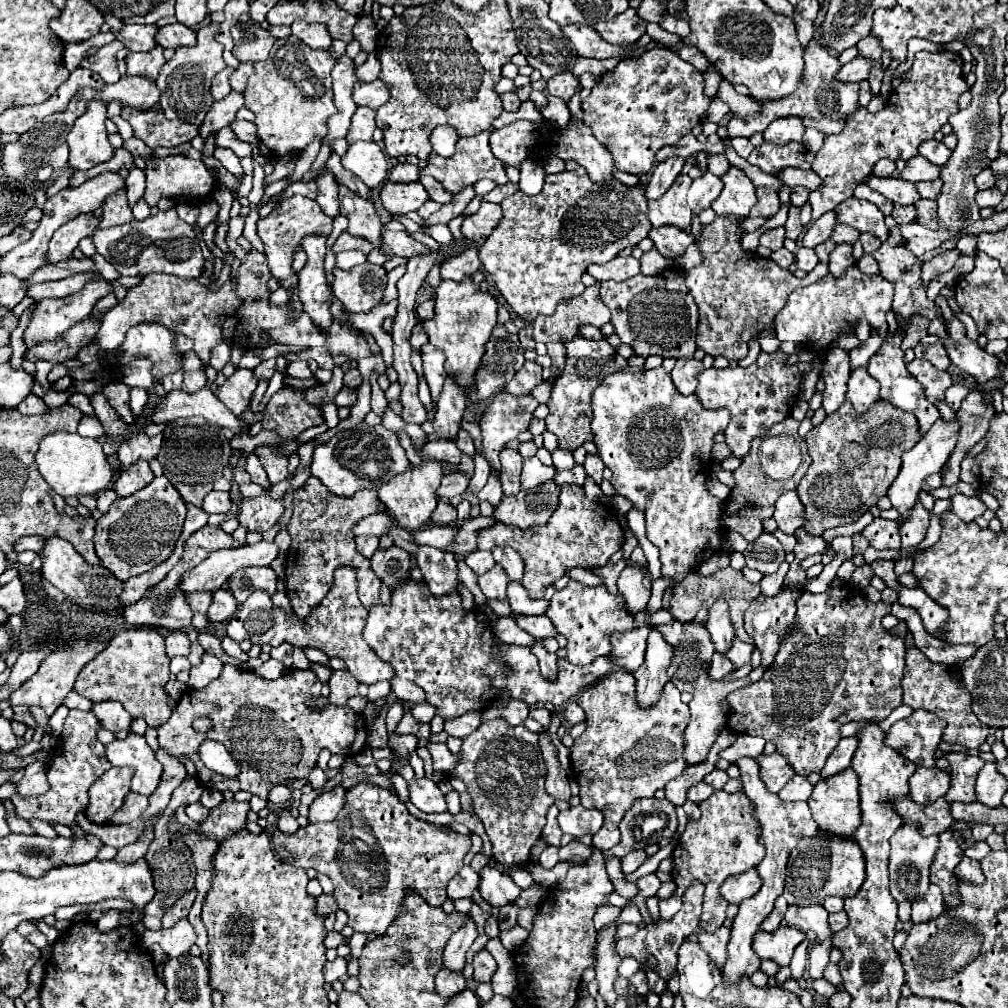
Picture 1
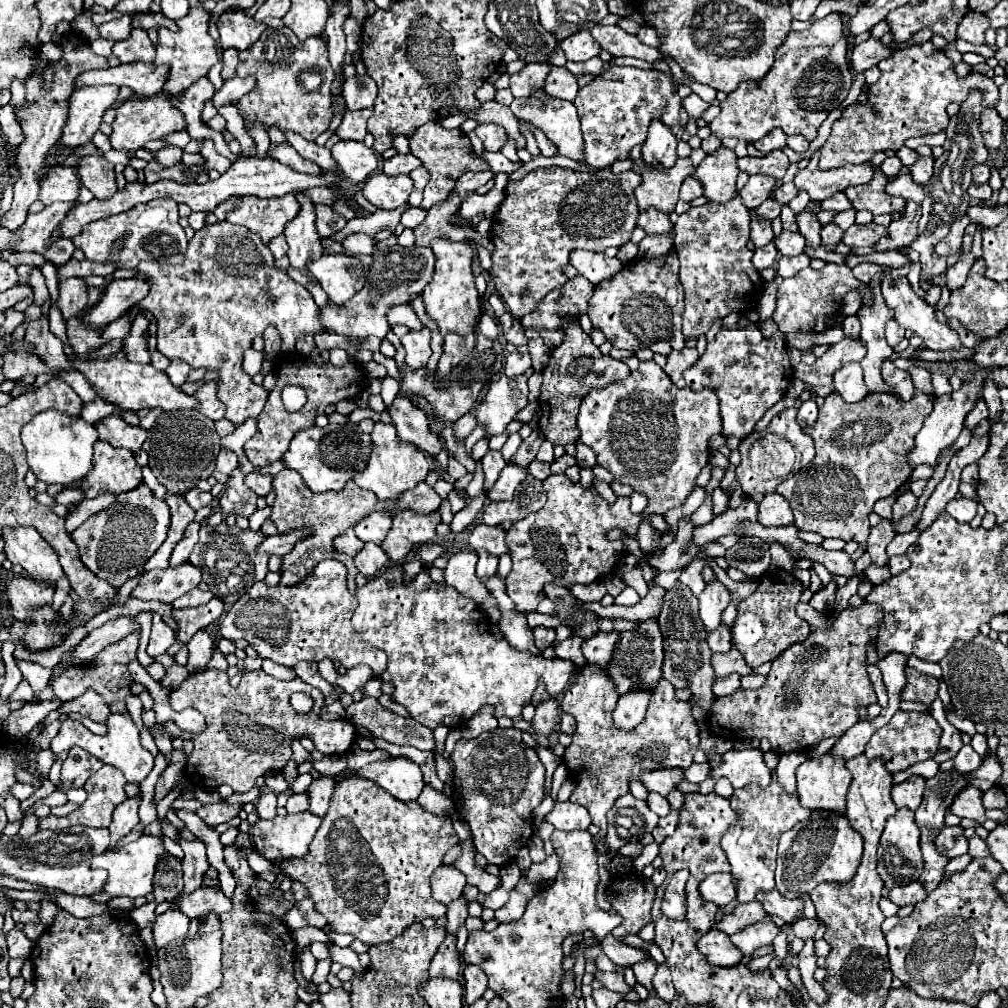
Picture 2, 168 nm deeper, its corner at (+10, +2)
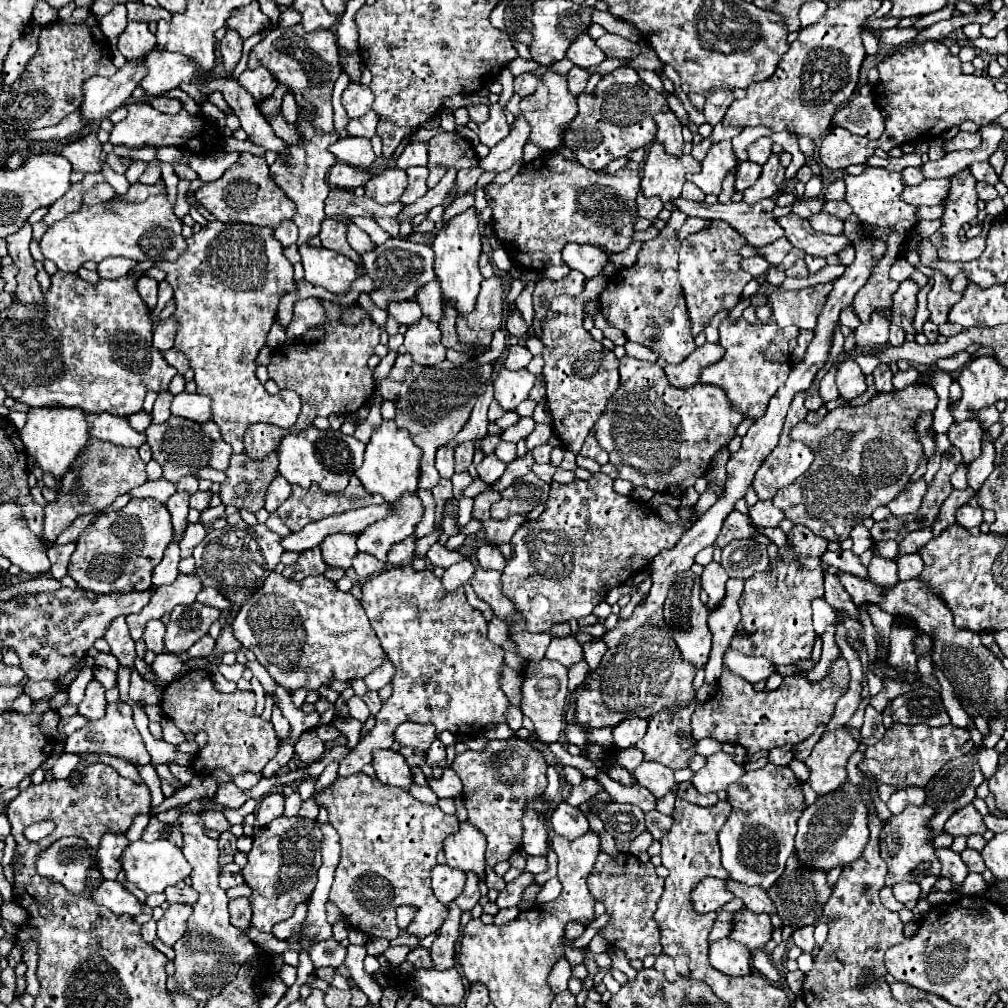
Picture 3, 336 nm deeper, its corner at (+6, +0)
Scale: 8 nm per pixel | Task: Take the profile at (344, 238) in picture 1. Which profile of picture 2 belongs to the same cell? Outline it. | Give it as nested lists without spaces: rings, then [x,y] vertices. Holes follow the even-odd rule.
[[[407,205],[403,207],[397,207],[393,211],[377,211],[373,215],[367,215],[367,217],[355,217],[351,221],[345,223],[345,229],[341,229],[341,233],[333,233],[331,241],[335,243],[343,243],[349,235],[353,233],[365,233],[369,235],[371,239],[375,239],[375,235],[383,229],[389,229],[389,231],[395,231],[395,227],[399,225],[399,219],[401,219],[401,213],[407,209]]]

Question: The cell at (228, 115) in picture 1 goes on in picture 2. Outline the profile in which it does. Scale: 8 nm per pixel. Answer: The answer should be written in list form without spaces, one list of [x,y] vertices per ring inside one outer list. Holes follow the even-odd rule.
[[[233,77],[229,81],[223,83],[223,87],[219,91],[215,91],[213,95],[213,105],[215,109],[223,107],[223,105],[231,105],[233,101],[237,101],[239,97],[243,97],[245,93],[249,93],[249,89],[255,87],[255,77]]]

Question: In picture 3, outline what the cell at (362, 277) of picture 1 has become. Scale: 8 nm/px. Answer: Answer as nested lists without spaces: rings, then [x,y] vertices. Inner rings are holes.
[[[305,243],[299,247],[299,255],[305,269],[305,279],[329,289],[335,295],[345,295],[357,279],[357,265],[341,253]]]

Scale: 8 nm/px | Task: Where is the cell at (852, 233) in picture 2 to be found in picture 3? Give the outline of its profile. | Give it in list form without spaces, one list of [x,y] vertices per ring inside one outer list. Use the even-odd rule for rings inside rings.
[[[793,213],[779,217],[777,223],[785,229],[787,239],[793,247],[799,247],[805,253],[815,255],[815,257],[835,255],[841,249],[845,249],[849,243],[849,239],[845,235],[825,235],[825,233],[813,231],[813,227],[809,225],[807,219],[801,219]]]

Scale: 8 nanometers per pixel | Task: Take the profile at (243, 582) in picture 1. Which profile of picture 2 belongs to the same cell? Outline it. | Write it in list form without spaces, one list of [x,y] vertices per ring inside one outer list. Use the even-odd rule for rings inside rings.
[[[221,523],[217,527],[203,525],[199,531],[199,543],[195,545],[189,561],[197,565],[203,573],[203,581],[209,585],[211,593],[219,597],[223,603],[233,605],[243,593],[249,591],[249,587],[257,581],[263,581],[267,575],[267,553],[257,553],[255,547],[263,541],[261,531],[241,531],[239,527],[227,527],[227,523]]]

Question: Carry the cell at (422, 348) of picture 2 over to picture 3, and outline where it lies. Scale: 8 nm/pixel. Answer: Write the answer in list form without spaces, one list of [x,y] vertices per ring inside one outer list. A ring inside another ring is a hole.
[[[421,317],[405,331],[405,349],[415,363],[437,365],[445,361],[445,347],[441,345],[441,331],[429,317]]]

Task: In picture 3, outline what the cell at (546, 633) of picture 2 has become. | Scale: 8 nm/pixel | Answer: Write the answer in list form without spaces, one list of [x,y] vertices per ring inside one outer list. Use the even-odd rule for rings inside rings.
[[[575,637],[553,639],[547,653],[545,653],[545,657],[551,659],[551,661],[559,661],[561,665],[565,665],[569,669],[575,663],[583,661],[583,649],[581,649],[581,645],[577,645]]]

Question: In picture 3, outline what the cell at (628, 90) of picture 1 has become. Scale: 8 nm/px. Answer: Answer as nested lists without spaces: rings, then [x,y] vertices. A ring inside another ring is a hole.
[[[619,67],[613,73],[601,77],[599,85],[595,87],[595,95],[579,95],[577,105],[577,117],[573,123],[569,123],[569,127],[565,127],[567,131],[563,147],[569,147],[583,167],[595,171],[605,169],[609,161],[617,157],[651,145],[657,133],[653,115],[657,111],[669,109],[665,97],[645,85],[631,67]]]

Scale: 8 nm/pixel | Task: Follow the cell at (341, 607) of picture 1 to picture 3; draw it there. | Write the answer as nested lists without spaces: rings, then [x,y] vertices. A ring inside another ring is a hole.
[[[271,573],[259,593],[237,613],[233,635],[243,647],[255,653],[273,681],[289,693],[297,689],[319,691],[321,685],[329,687],[331,681],[365,677],[379,667],[385,657],[361,603],[351,593],[339,591],[335,583],[321,575],[293,581]]]

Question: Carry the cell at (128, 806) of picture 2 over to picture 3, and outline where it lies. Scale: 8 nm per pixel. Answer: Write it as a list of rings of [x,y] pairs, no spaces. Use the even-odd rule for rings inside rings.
[[[113,833],[103,835],[101,845],[97,849],[97,865],[99,865],[103,879],[115,881],[115,877],[121,869],[121,855],[127,845],[129,845],[129,841],[125,835],[113,835]]]

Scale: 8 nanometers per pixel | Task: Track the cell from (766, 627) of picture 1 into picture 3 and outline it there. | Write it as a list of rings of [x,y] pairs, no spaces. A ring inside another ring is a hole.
[[[793,525],[787,533],[787,547],[779,549],[781,561],[771,561],[761,575],[745,581],[741,595],[741,623],[733,637],[731,649],[745,655],[761,655],[773,665],[789,665],[811,657],[815,631],[811,625],[811,601],[823,597],[821,555],[827,541],[809,531],[805,525]]]

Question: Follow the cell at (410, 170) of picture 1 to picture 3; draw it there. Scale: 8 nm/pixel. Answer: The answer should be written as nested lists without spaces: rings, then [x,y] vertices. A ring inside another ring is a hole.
[[[423,141],[407,145],[403,155],[397,159],[397,167],[407,169],[407,167],[413,167],[413,165],[427,165],[427,147],[429,145],[423,143]]]

